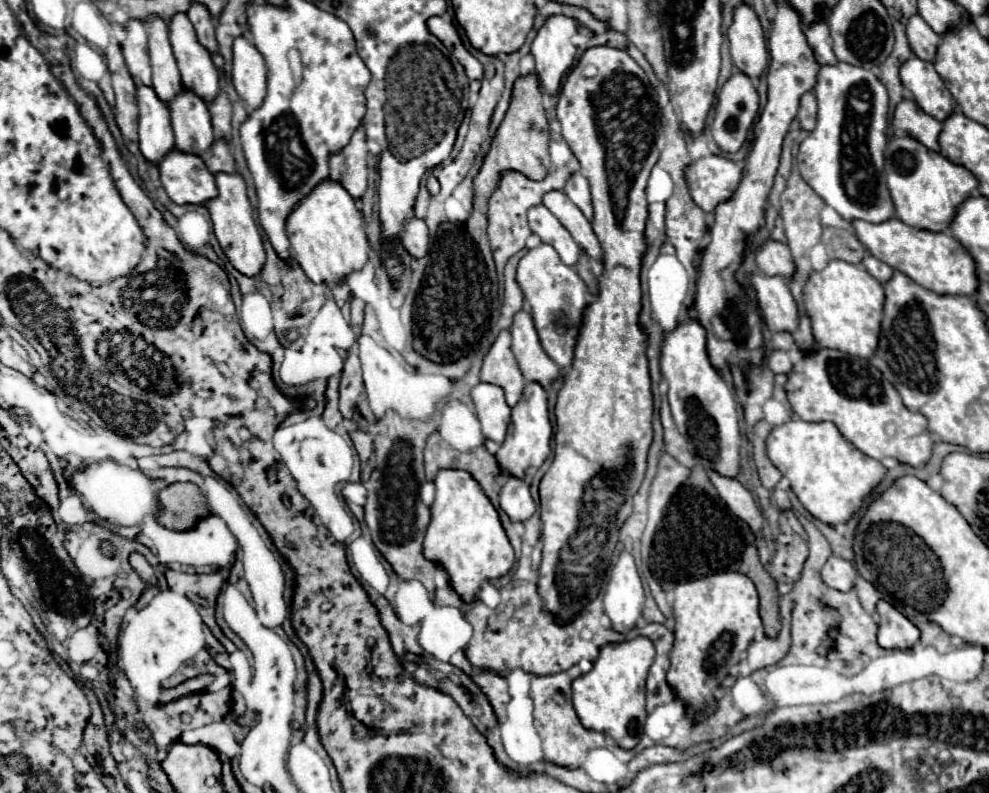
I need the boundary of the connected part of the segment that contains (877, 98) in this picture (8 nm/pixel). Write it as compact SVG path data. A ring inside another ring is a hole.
M838 62L838 64L822 64L820 70L818 70L818 78L816 78L816 86L814 86L814 96L818 100L818 122L816 122L816 128L810 132L810 136L800 144L800 152L798 152L798 170L802 174L802 178L814 188L814 192L818 196L822 196L822 200L832 206L844 220L866 220L866 222L884 222L884 220L890 220L894 216L894 204L890 200L890 192L886 188L886 176L884 176L884 146L886 146L886 116L888 116L888 94L886 94L886 88L884 84L866 68L856 68L852 64L846 64L846 62Z

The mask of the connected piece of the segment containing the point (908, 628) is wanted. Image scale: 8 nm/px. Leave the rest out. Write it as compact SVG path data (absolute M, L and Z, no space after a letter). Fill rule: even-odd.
M880 600L878 614L880 614L878 644L882 648L912 648L920 640L920 630L892 604Z

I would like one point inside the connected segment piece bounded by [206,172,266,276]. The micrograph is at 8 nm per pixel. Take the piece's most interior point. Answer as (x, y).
(231, 213)

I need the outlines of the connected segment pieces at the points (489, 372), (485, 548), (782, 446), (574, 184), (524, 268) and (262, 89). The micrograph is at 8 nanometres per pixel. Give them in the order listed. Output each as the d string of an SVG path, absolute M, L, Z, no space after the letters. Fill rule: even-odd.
M502 330L498 334L498 338L490 346L488 354L484 356L480 380L502 386L506 392L506 402L510 406L514 406L520 400L526 380L520 374L520 368L516 366L516 358L510 350L510 332L508 330Z
M440 470L434 478L436 498L432 504L432 522L424 540L424 556L444 566L450 584L464 600L472 600L480 584L508 574L514 564L514 548L506 536L498 510L480 490L480 484L466 470Z
M784 422L770 432L766 454L782 476L790 480L792 492L798 496L800 504L826 524L846 522L886 474L886 468L852 446L834 422Z
M572 174L564 186L566 196L584 212L588 220L592 220L592 200L590 200L590 186L582 174Z
M540 244L538 248L532 248L522 256L518 264L516 280L524 292L526 302L530 304L530 312L532 312L542 348L558 366L568 368L574 356L574 344L580 330L580 318L588 304L586 284L576 274L576 270L572 266L566 266L556 254L556 250L548 244Z
M244 38L234 40L234 70L232 82L240 98L250 106L258 108L266 96L266 64L262 54Z

